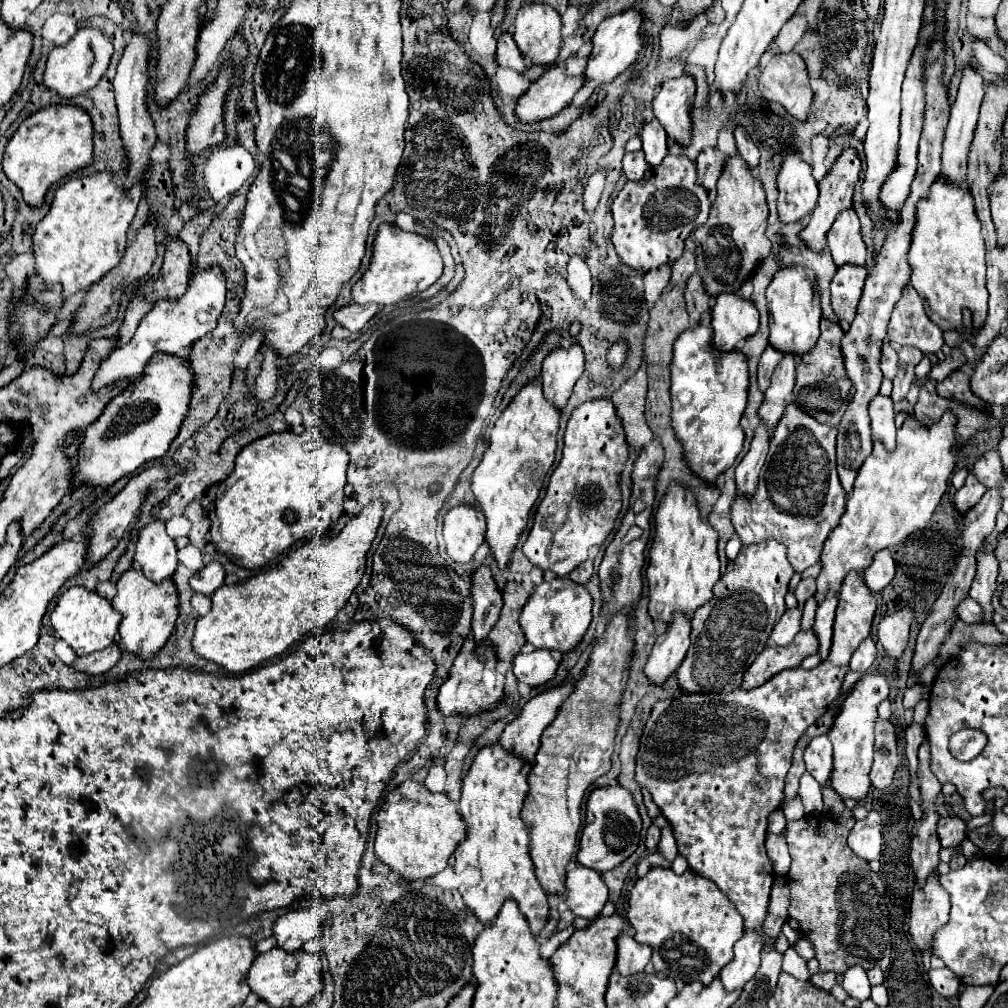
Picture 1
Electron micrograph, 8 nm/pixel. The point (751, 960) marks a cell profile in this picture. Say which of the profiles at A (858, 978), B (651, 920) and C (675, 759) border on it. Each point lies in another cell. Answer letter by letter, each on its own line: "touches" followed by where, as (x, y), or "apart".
A: apart
B: touches (732, 954)
C: touches (754, 930)

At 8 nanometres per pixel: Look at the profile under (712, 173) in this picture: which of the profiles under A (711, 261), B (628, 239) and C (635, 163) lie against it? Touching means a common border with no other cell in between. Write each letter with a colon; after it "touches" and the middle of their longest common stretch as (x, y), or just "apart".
A: touches (718, 178)
B: touches (699, 183)
C: apart

